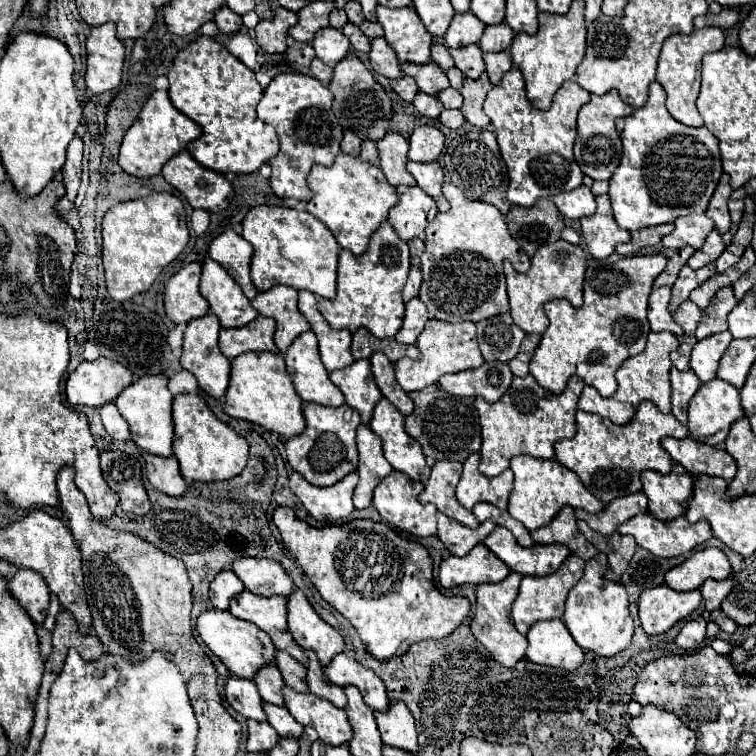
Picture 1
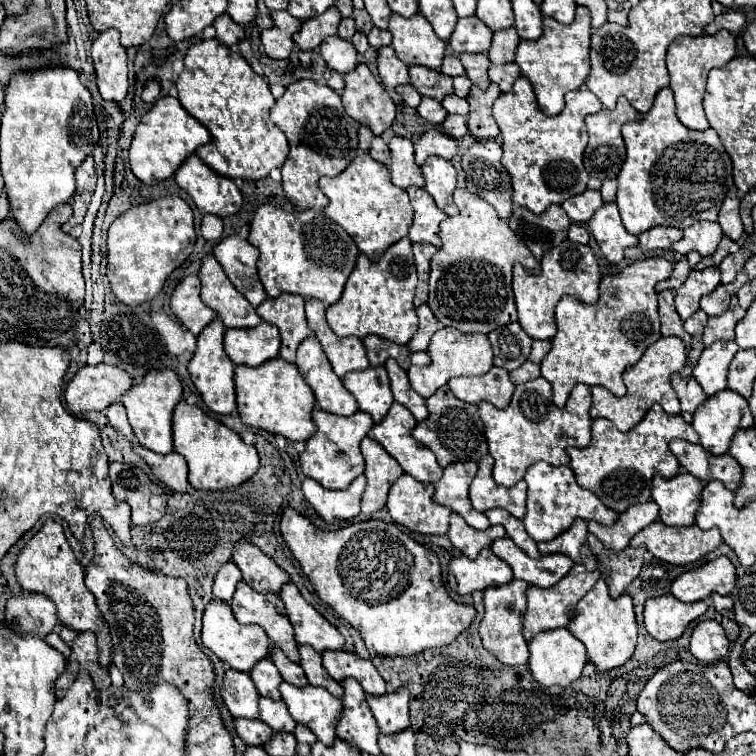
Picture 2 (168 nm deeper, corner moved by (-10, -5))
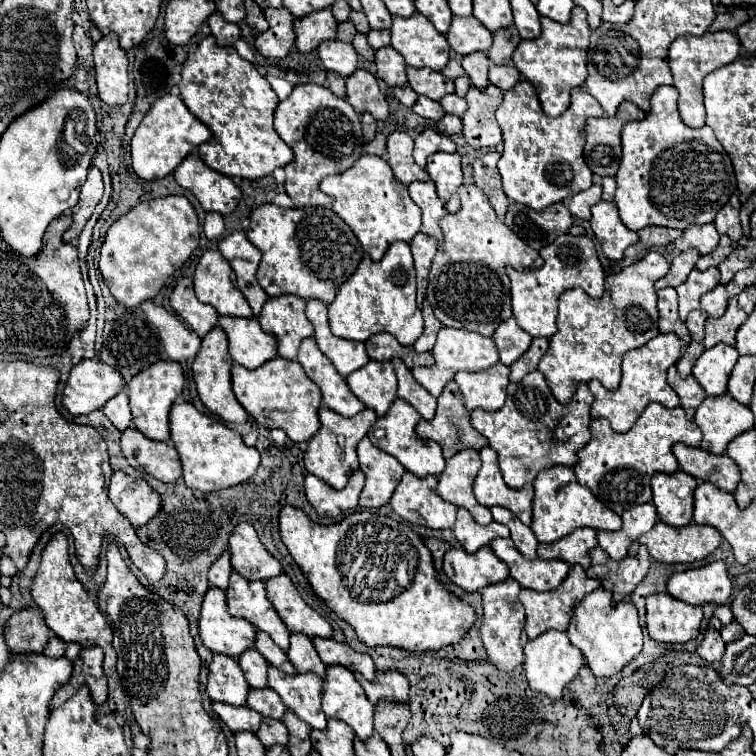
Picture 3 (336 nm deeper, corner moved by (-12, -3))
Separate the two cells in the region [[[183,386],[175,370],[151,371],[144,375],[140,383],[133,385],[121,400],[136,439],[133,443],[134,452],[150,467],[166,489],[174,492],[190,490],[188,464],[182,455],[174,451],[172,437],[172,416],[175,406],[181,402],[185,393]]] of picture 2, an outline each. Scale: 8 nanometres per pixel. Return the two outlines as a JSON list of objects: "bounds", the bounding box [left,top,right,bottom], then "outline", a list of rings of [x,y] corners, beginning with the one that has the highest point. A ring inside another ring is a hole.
[{"bounds":[121,370,185,455],"outline":[[[175,370],[151,371],[124,394],[121,404],[125,406],[136,443],[156,454],[166,455],[174,451],[172,416],[175,406],[181,402],[185,393],[183,386]]]},{"bounds":[133,442,190,492],"outline":[[[136,442],[133,443],[133,450],[150,467],[151,472],[166,486],[166,489],[174,492],[190,490],[188,464],[182,455],[175,451],[166,455],[156,454]]]}]

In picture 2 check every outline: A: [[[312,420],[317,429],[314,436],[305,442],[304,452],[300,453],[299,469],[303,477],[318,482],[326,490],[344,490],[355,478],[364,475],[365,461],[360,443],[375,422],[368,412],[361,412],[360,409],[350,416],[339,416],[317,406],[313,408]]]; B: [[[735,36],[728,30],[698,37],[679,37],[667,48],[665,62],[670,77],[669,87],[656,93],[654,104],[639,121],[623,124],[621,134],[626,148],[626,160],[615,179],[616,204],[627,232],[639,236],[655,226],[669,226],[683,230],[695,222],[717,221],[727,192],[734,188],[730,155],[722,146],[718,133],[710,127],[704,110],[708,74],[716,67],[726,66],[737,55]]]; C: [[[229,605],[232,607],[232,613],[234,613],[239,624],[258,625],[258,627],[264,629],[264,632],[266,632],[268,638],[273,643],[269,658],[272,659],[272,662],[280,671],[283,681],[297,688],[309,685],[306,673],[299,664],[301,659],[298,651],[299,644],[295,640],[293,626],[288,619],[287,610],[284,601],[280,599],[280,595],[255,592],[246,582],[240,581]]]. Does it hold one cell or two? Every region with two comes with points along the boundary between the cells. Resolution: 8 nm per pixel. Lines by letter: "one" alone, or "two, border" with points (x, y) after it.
A: one
B: two, border (669, 86), (674, 99), (675, 115), (689, 128), (703, 130), (710, 127)
C: two, border (273, 645), (275, 644), (292, 661), (298, 663)

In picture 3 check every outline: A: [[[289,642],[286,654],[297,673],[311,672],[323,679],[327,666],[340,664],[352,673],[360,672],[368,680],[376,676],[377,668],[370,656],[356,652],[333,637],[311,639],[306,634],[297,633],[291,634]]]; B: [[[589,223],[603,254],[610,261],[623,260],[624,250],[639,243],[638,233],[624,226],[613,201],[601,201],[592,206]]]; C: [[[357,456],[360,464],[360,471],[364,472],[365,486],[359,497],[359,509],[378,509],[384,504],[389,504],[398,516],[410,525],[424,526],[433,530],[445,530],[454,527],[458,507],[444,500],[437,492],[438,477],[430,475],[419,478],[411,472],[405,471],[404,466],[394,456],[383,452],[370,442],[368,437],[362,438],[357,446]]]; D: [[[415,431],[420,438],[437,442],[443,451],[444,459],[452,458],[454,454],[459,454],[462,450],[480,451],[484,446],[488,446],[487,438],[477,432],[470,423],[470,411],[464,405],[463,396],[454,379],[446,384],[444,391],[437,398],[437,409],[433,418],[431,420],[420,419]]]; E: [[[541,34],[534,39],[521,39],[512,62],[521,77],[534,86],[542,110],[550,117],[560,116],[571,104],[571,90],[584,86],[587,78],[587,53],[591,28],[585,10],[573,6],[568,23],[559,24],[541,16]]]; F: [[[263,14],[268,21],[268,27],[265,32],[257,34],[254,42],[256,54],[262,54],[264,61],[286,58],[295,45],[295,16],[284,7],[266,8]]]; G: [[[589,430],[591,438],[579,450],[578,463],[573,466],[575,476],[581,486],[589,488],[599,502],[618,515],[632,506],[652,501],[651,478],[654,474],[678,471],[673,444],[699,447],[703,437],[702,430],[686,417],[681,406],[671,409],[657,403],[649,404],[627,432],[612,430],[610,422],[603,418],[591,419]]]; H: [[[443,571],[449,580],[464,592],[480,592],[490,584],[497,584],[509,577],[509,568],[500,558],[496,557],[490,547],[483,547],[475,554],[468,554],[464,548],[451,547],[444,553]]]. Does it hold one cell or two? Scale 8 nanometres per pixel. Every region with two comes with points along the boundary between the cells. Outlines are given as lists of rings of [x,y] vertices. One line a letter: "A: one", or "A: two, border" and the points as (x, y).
A: two, border (312, 639), (311, 642), (315, 652), (326, 666)
B: one
C: two, border (405, 471), (389, 497), (389, 503)
D: one
E: one
F: one
G: one
H: one

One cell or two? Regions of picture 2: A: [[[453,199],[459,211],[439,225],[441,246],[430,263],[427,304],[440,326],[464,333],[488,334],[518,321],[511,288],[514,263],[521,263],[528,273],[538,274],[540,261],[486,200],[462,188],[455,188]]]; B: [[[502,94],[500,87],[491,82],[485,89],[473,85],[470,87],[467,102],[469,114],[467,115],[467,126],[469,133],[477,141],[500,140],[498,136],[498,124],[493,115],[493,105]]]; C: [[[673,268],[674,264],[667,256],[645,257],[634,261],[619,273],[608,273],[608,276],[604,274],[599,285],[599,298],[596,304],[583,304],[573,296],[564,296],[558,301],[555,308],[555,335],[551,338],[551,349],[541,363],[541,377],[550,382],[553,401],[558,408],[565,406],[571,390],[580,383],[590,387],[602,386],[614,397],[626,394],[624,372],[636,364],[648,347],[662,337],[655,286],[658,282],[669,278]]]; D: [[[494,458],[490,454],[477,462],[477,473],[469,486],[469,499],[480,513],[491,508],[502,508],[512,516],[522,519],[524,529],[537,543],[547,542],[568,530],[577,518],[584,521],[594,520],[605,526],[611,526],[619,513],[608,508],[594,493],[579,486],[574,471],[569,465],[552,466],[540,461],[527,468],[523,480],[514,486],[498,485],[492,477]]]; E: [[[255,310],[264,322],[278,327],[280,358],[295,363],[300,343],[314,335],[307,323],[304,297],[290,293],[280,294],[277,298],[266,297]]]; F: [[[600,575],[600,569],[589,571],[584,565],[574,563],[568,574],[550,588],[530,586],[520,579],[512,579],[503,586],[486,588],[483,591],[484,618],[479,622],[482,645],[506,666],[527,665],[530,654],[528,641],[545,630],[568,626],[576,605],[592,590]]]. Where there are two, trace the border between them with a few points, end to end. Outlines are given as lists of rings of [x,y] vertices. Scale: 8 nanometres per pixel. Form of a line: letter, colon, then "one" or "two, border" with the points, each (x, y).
A: one
B: one
C: one
D: two, border (523, 478), (526, 484), (526, 509), (522, 519)
E: one
F: two, border (528, 585), (525, 590), (526, 608), (522, 616), (522, 635), (527, 641)

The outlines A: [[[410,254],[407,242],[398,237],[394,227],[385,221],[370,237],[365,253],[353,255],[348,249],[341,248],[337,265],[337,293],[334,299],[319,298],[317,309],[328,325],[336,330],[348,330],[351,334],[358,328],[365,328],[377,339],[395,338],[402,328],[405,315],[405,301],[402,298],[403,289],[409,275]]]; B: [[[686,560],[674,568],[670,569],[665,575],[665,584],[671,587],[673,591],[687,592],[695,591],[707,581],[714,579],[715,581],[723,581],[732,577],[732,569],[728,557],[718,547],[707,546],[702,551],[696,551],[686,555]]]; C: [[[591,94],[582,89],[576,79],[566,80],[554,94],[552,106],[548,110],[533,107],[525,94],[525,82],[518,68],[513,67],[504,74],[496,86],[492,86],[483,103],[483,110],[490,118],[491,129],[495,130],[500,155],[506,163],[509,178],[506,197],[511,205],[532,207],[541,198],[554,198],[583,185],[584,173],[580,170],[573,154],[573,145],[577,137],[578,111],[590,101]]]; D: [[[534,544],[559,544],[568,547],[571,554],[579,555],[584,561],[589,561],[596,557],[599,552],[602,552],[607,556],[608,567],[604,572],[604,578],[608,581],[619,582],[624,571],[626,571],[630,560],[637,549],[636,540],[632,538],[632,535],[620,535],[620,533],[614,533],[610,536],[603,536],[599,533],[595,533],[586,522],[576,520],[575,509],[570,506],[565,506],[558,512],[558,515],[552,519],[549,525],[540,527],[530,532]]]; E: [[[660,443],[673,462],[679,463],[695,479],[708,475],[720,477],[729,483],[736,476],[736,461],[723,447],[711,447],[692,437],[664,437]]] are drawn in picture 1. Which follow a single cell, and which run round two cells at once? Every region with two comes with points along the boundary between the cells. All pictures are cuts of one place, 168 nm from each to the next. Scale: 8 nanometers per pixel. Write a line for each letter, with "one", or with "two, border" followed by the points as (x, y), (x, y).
A: one
B: one
C: one
D: two, border (577, 520), (576, 526), (579, 532), (599, 551)
E: one

